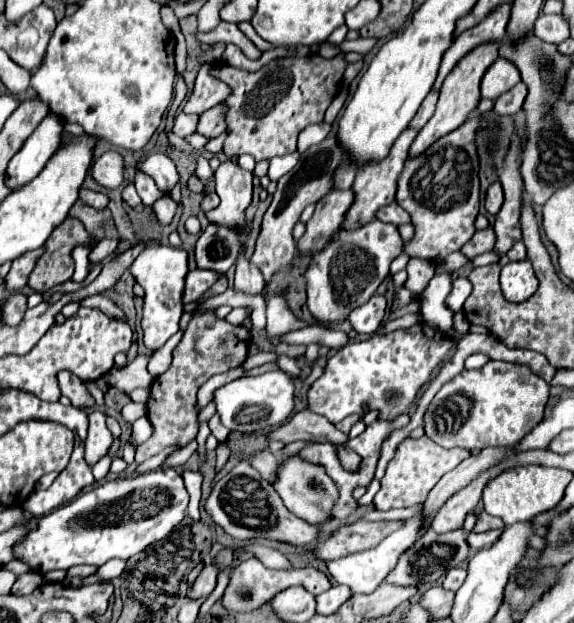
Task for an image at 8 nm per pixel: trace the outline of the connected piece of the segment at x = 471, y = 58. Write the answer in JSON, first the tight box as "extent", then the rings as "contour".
{"extent":[409,41,499,155],"contour":[[[489,41],[489,43],[483,43],[481,47],[475,47],[473,53],[469,53],[467,57],[463,57],[455,67],[453,71],[445,77],[443,85],[441,85],[441,95],[439,95],[439,103],[437,103],[437,111],[435,115],[427,121],[427,125],[419,131],[419,135],[415,137],[413,145],[411,145],[411,151],[409,155],[419,155],[423,153],[431,143],[435,143],[439,137],[447,135],[449,131],[461,127],[467,119],[467,115],[477,107],[479,99],[481,99],[481,93],[479,93],[479,83],[481,83],[481,77],[483,73],[489,69],[489,65],[499,57],[497,53],[499,49],[499,43],[497,41]]]}

